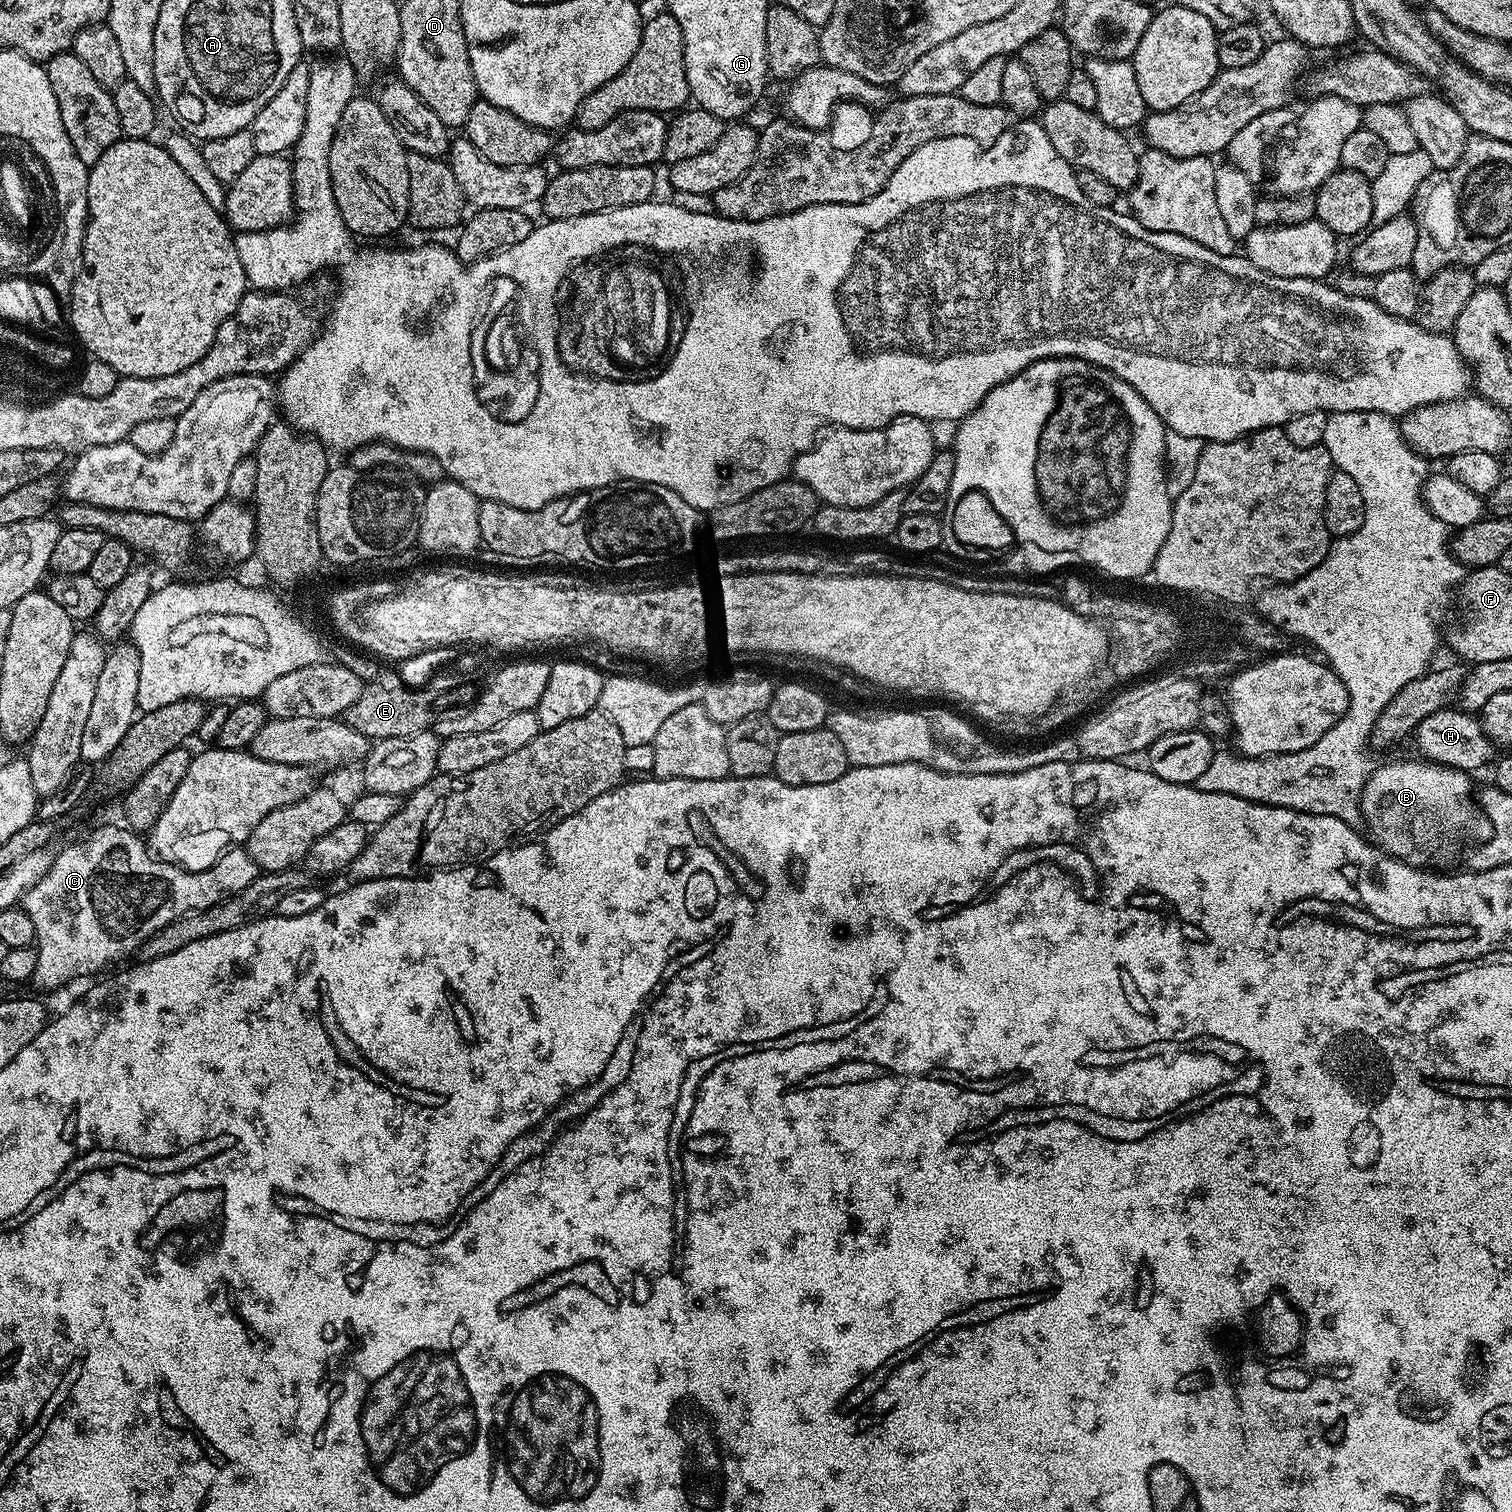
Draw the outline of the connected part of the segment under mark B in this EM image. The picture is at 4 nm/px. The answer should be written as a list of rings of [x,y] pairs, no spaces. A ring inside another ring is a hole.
[[[1400,760],[1397,764],[1377,767],[1365,782],[1360,795],[1360,814],[1363,823],[1368,823],[1367,835],[1371,843],[1379,851],[1417,868],[1444,870],[1459,854],[1460,831],[1472,820],[1472,788],[1468,785],[1470,776],[1456,768],[1416,760]]]

